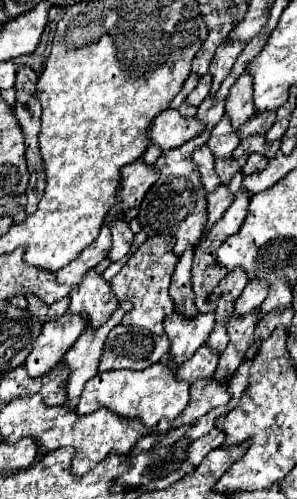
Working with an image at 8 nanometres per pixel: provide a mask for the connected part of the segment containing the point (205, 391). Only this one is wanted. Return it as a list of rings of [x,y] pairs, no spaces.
[[[198,379],[196,383],[190,385],[190,403],[188,407],[182,411],[182,415],[178,415],[178,419],[174,421],[160,421],[156,427],[156,433],[164,435],[170,429],[176,429],[180,425],[192,425],[196,423],[202,415],[210,413],[216,407],[222,407],[230,401],[230,395],[226,393],[226,381],[224,383],[216,383],[216,379]]]

